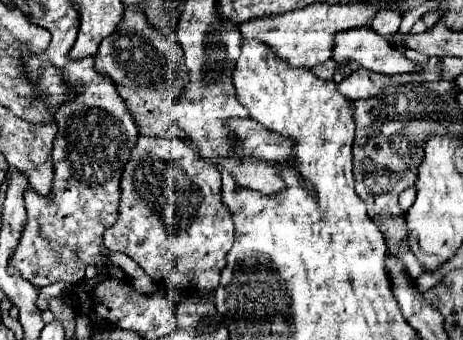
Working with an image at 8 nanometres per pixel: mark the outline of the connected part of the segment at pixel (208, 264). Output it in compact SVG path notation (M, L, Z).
M138 137L120 179L118 221L104 233L104 245L134 259L162 291L216 291L226 255L234 243L234 223L220 197L222 179L212 165L200 165L196 151L184 139Z

